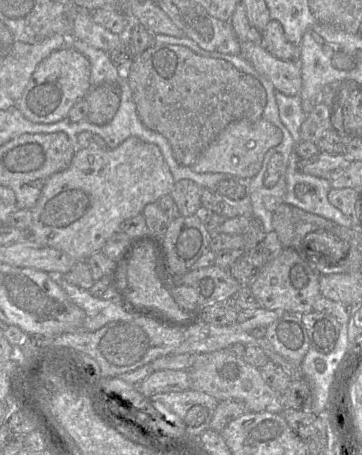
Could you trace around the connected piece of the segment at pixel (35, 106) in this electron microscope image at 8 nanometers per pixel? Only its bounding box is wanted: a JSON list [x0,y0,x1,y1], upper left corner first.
[16,48,91,124]

